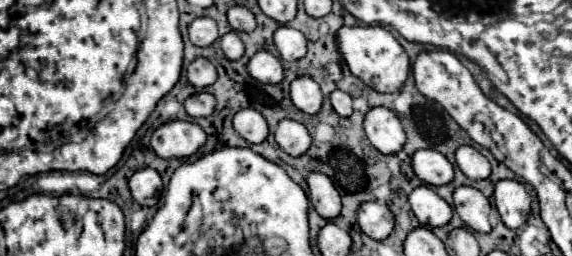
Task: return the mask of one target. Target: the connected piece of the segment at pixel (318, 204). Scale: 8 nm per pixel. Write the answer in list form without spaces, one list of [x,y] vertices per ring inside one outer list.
[[[309,173],[307,185],[309,185],[309,193],[311,193],[309,199],[311,199],[315,211],[327,221],[335,219],[341,213],[341,199],[339,199],[339,193],[337,193],[333,181],[323,173]]]

